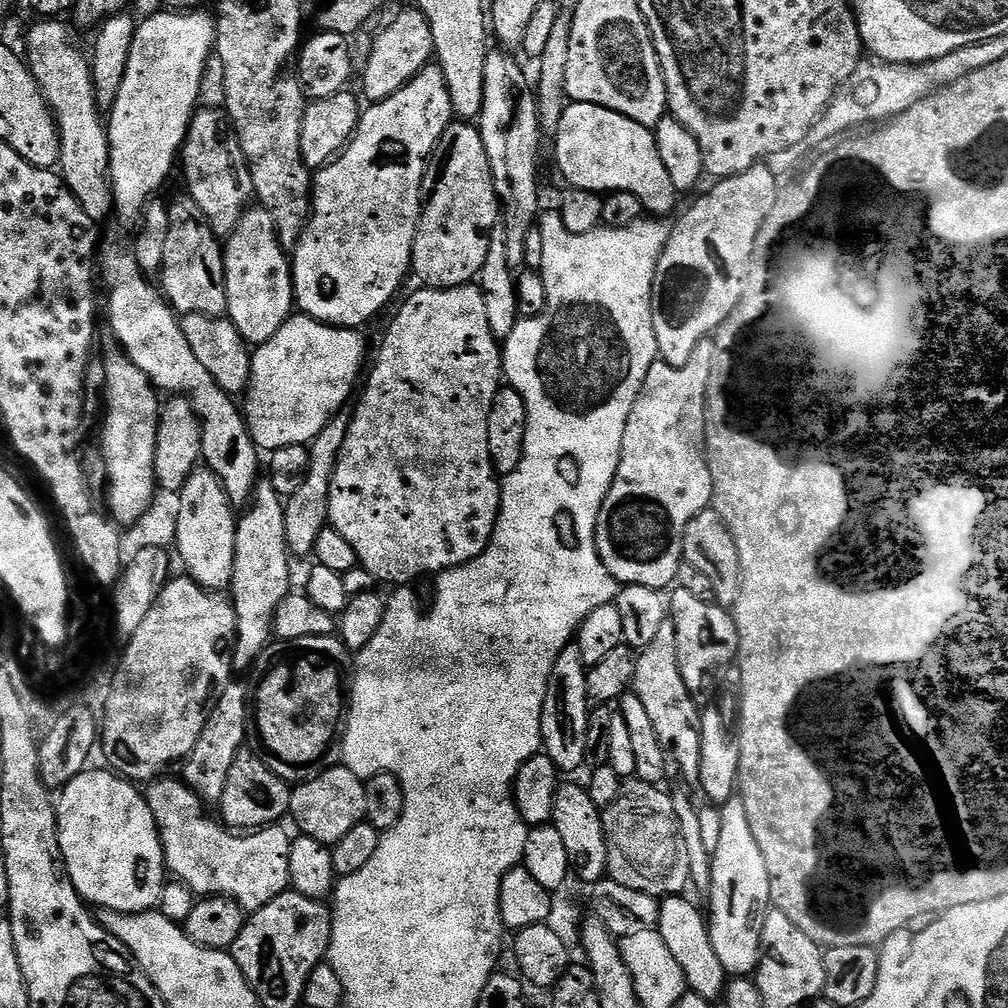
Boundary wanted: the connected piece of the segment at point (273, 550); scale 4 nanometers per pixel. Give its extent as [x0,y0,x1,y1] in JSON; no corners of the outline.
[230,483,293,670]

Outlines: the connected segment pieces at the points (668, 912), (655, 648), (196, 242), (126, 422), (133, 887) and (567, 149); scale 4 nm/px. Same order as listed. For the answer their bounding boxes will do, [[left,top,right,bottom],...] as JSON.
[[658,894,726,1002],[634,618,702,782],[158,194,227,318],[100,346,162,526],[56,770,166,912],[554,103,678,218]]

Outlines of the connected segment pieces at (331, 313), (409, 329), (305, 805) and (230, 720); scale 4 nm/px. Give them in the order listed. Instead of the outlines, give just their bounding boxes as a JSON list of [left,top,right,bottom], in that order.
[[291,62,454,329],[328,283,502,586],[290,766,366,845],[182,682,250,802]]

